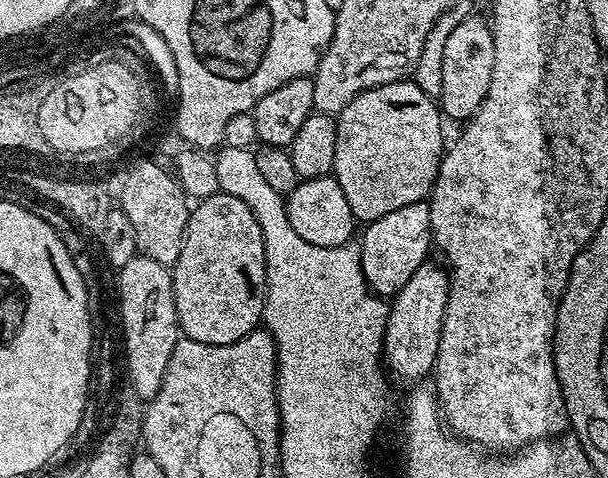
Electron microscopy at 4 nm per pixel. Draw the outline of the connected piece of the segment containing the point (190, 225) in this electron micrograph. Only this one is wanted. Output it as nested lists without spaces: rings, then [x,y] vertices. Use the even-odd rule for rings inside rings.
[[[218,191],[200,200],[190,210],[187,219],[187,230],[183,236],[181,255],[177,255],[177,263],[171,269],[171,282],[173,283],[173,295],[177,307],[177,319],[179,320],[180,334],[189,339],[197,339],[197,343],[209,343],[210,345],[228,345],[245,339],[250,333],[260,328],[263,319],[263,307],[267,304],[267,260],[265,259],[265,243],[261,235],[261,227],[253,215],[253,211],[247,206],[246,200],[238,192],[224,193]]]

